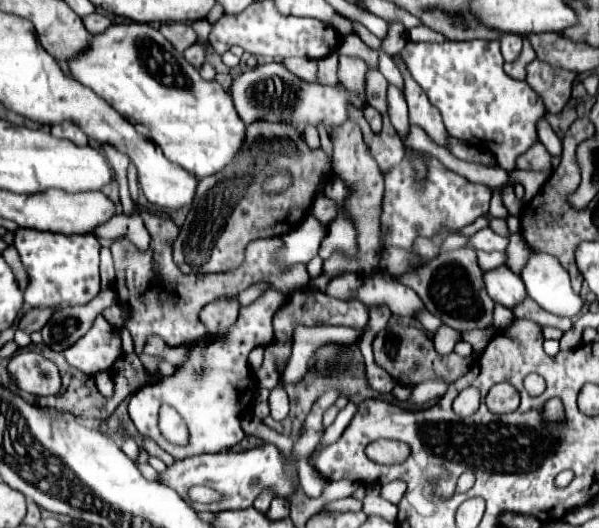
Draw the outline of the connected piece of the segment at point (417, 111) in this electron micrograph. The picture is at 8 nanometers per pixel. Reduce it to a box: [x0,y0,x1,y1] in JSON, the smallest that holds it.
[392,55,450,149]

